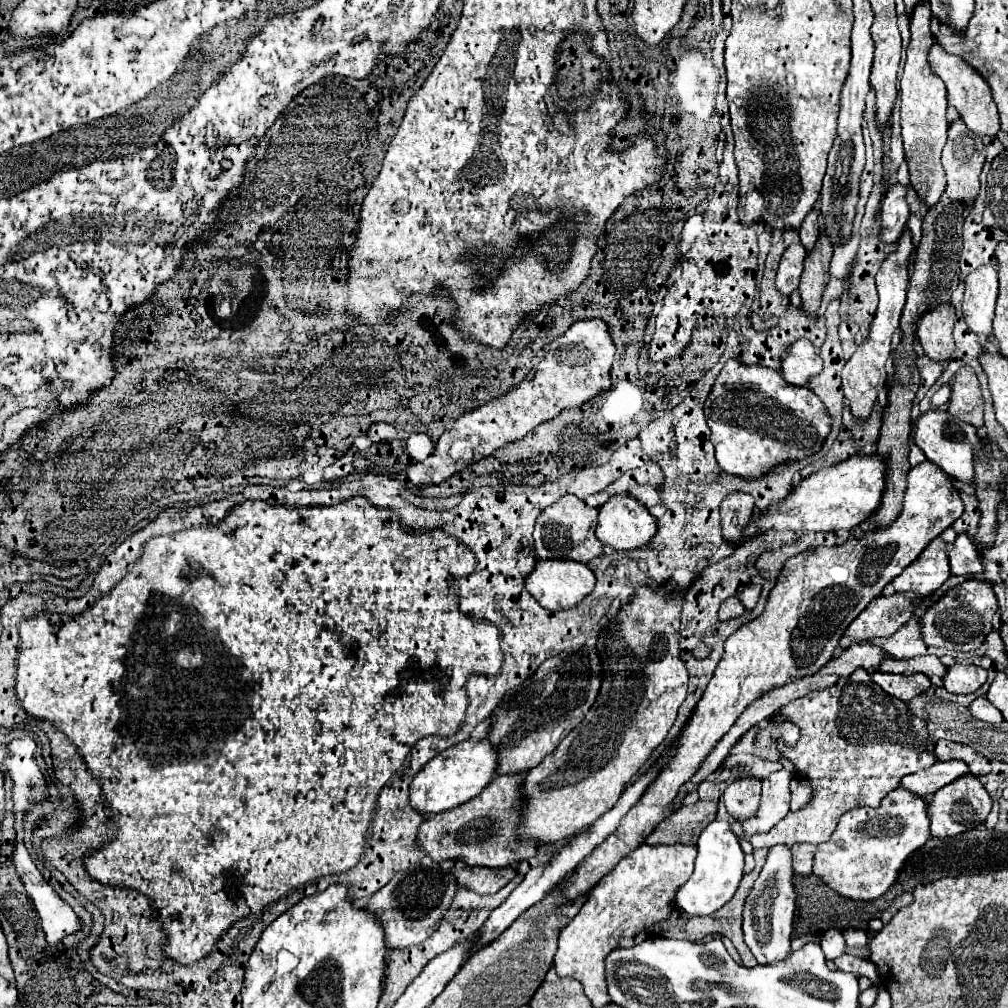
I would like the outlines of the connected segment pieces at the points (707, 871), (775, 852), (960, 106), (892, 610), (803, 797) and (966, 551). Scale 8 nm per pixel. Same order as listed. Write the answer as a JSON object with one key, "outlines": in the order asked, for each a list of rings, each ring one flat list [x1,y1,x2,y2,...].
{"outlines":[[[714,819,698,839,698,855,696,867,690,879,676,891,676,907,688,915,712,915,724,903,728,903,742,879,744,867,744,851,740,849,738,837,730,829,726,821]],[[776,845,768,851,766,863,744,903,744,941,758,963,774,963,790,953,790,933,796,913,796,885,792,853,788,845]],[[938,43,932,45,928,61,930,61,934,73,946,83,948,103,958,109,958,113,964,119,964,123,968,125,968,129,976,135,996,135,1000,129,1000,113,996,109,996,103,992,101,992,91,990,91,988,83,980,77,980,73,976,73,976,69,972,69,964,59,944,51]],[[894,593,890,597,876,597,846,629,840,639,840,647,846,649,852,643,862,643,872,637,888,637,896,633,912,615,912,603,924,599,916,593]],[[794,777,792,779,790,793,792,793,790,811,802,809,802,805,808,805,808,801,812,799,812,787,808,785,808,781,804,781,804,777]],[[968,535,956,537,956,541,950,545,948,559,950,559,952,575,962,577,962,579,978,579,978,581,982,579,982,581,986,581,980,555,978,555,976,547,972,545,972,541,968,539]]]}

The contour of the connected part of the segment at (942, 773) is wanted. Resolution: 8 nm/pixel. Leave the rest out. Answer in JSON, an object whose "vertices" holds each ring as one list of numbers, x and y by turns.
{"vertices":[[936,761,930,769,922,769,920,773,912,773,908,777,904,777,904,781,898,787,904,787,920,797,932,795,936,789,952,783,956,777,966,775,968,765,964,761]]}

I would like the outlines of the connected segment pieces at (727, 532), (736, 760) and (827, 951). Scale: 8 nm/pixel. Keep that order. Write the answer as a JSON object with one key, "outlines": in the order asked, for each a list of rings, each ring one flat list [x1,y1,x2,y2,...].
{"outlines":[[[734,491,726,495,726,499,720,503,720,515,722,515,722,535,728,543,732,545,740,543,742,529,750,521,752,511,754,499,748,493]],[[730,755,720,765,720,771,718,771,714,783,720,783,724,779,740,779,740,777,764,779,766,775,770,775,778,769,782,769,780,761,772,763,772,761,764,761,756,755]],[[826,931,822,935,822,941,820,941,822,949,824,949,824,955,827,960,834,960,840,955,845,954,846,943,842,939,842,933,836,933,836,931]]]}

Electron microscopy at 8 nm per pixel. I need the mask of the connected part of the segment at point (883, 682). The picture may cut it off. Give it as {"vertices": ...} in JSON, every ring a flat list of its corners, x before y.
{"vertices":[[874,671,872,681,878,683,888,695,898,697,902,701,910,701,912,697,924,693,930,687,930,679,924,677,924,673,912,673,912,675,898,675,898,673,882,673]]}

